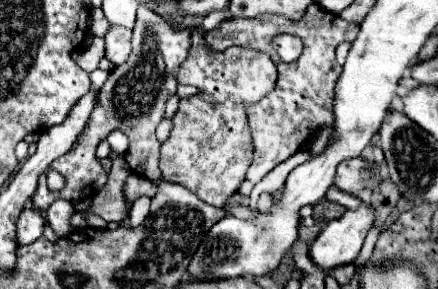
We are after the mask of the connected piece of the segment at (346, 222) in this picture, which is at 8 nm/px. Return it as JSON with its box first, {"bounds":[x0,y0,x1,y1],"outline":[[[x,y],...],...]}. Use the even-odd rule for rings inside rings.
{"bounds":[310,204,376,270],"outline":[[[362,204],[356,210],[346,210],[344,216],[330,220],[320,236],[310,244],[312,260],[322,270],[332,270],[354,262],[374,222],[376,212],[368,204]]]}

